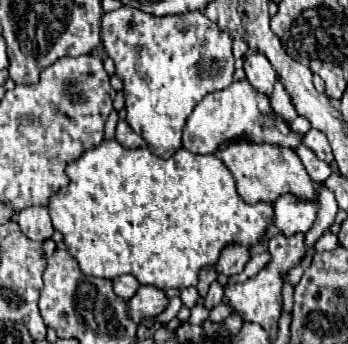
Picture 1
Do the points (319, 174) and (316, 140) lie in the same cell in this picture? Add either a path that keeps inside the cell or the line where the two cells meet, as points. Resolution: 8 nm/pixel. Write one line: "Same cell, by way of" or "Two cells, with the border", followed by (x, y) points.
Two cells, with the border (303, 144), (306, 145), (306, 147), (309, 147), (314, 153), (316, 153), (316, 155), (322, 161), (326, 161), (326, 163), (330, 164)

